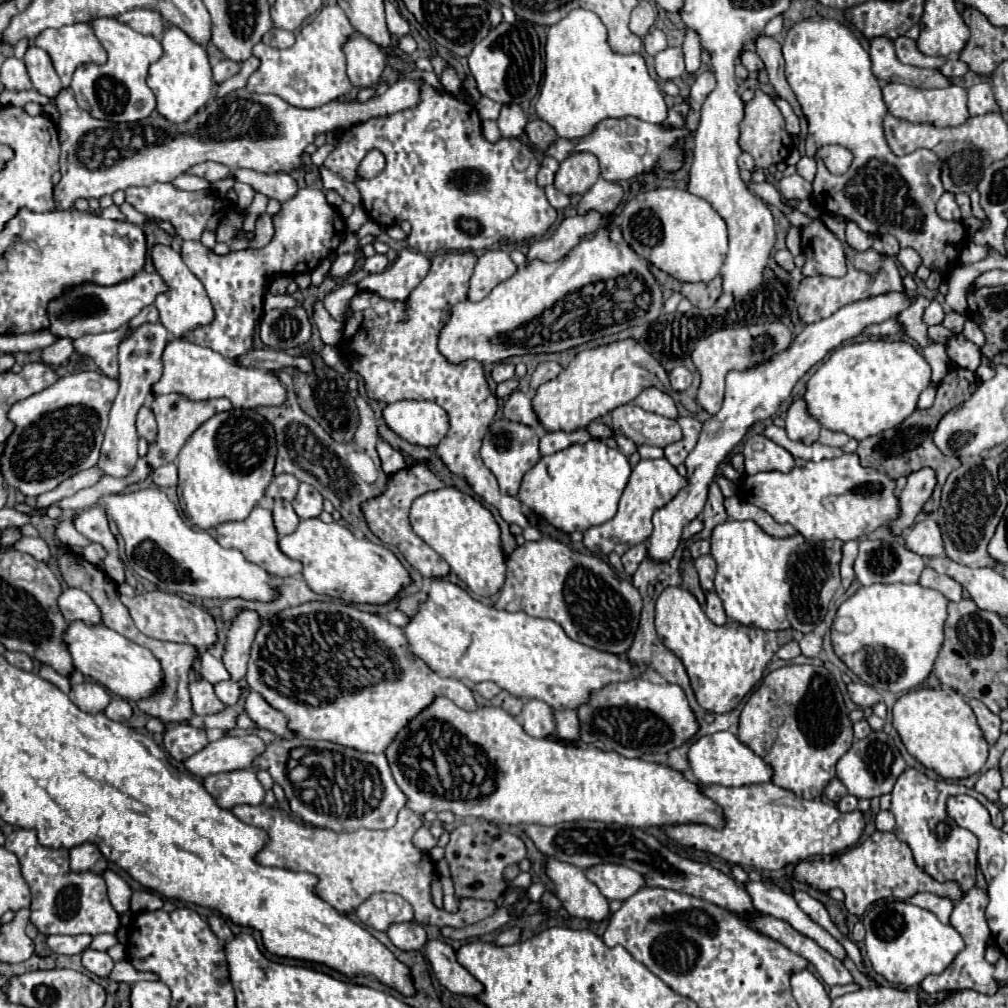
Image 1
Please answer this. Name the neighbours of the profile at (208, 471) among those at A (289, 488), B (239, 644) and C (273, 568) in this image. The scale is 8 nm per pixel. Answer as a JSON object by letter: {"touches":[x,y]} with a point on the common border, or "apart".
{"A":{"touches":[267,486]},"B":"apart","C":{"touches":[239,520]}}

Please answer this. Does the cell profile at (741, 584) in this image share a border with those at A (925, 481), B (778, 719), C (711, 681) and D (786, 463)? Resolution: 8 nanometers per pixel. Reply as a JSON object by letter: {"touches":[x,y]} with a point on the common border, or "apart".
{"A":"apart","B":"apart","C":{"touches":[765,629]},"D":"apart"}

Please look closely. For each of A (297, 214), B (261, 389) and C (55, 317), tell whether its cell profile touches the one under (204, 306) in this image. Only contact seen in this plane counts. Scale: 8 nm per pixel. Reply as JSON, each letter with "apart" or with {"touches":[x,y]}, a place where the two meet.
{"A":{"touches":[205,293]},"B":{"touches":[177,338]},"C":{"touches":[164,284]}}

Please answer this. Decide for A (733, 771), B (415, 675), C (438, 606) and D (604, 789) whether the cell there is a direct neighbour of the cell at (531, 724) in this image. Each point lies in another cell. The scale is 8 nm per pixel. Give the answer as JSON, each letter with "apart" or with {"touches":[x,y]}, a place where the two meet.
{"A":"apart","B":"apart","C":{"touches":[547,703]},"D":{"touches":[535,736]}}

